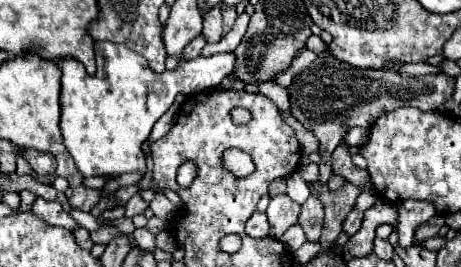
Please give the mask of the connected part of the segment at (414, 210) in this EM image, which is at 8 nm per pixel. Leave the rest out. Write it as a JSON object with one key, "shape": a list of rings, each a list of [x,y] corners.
{"shape":[[[405,200],[399,202],[397,206],[397,232],[399,232],[399,244],[403,248],[413,244],[413,234],[417,226],[425,224],[431,216],[435,216],[435,208],[427,202],[415,202],[415,200]]]}

